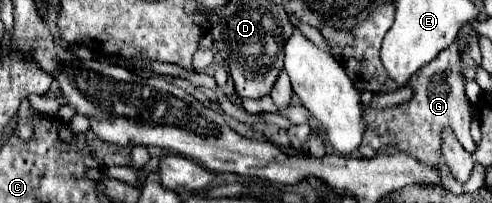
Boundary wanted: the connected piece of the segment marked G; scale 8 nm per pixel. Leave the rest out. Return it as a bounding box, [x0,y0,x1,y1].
[360,39,476,171]

